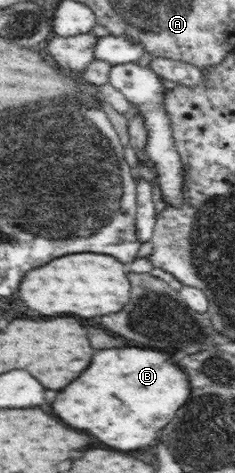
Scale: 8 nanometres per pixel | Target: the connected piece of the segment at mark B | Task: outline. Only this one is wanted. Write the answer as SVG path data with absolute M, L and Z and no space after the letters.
M135 346L111 348L95 352L91 366L57 394L53 412L71 428L93 434L107 446L141 450L155 442L157 432L173 420L187 396L189 378L183 370L177 370L171 354Z

